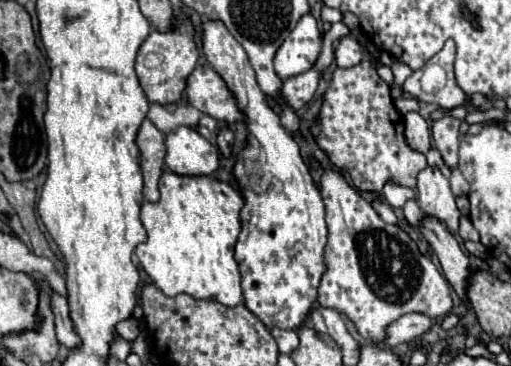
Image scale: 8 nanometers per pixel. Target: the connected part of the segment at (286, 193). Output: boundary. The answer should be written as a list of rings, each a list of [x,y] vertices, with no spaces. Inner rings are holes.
[[[206,21],[204,23],[204,55],[214,67],[214,71],[224,79],[228,89],[232,91],[238,109],[246,115],[246,129],[248,139],[244,149],[236,155],[234,163],[234,177],[240,187],[240,195],[244,199],[244,207],[240,211],[242,231],[234,247],[234,259],[240,267],[242,277],[242,295],[244,305],[266,325],[266,329],[286,329],[296,331],[308,319],[314,303],[316,291],[326,273],[324,249],[328,243],[328,229],[326,229],[326,207],[320,195],[320,189],[314,185],[310,175],[310,167],[306,165],[304,157],[300,155],[300,147],[294,137],[282,127],[280,115],[268,105],[268,97],[262,93],[256,73],[248,61],[244,47],[228,33],[228,29],[220,21]]]

